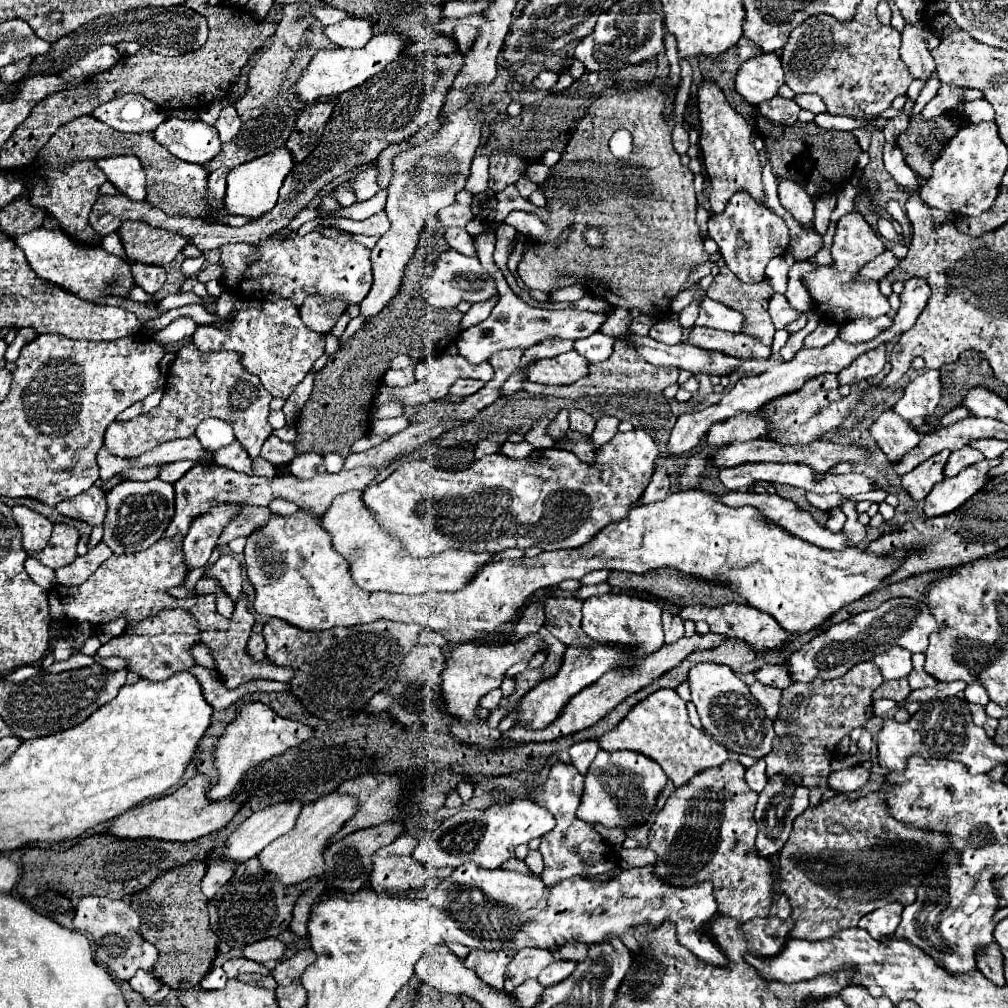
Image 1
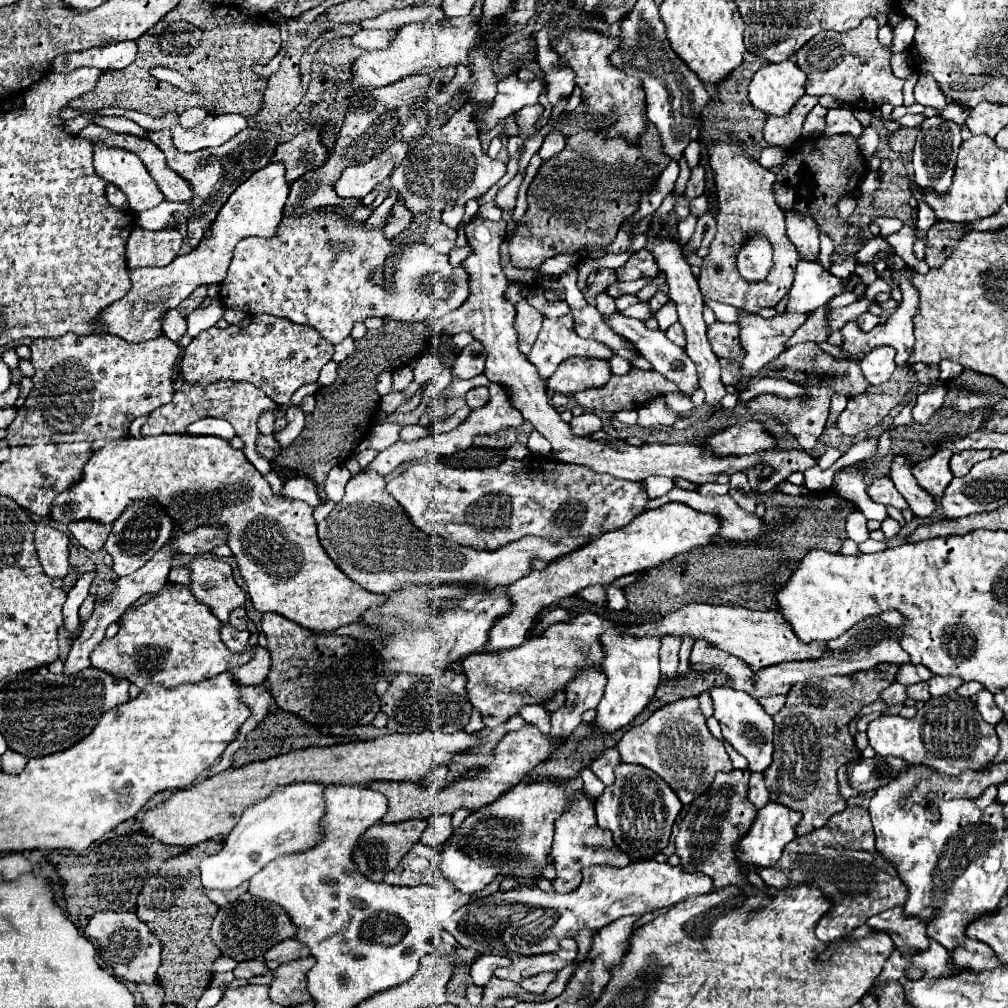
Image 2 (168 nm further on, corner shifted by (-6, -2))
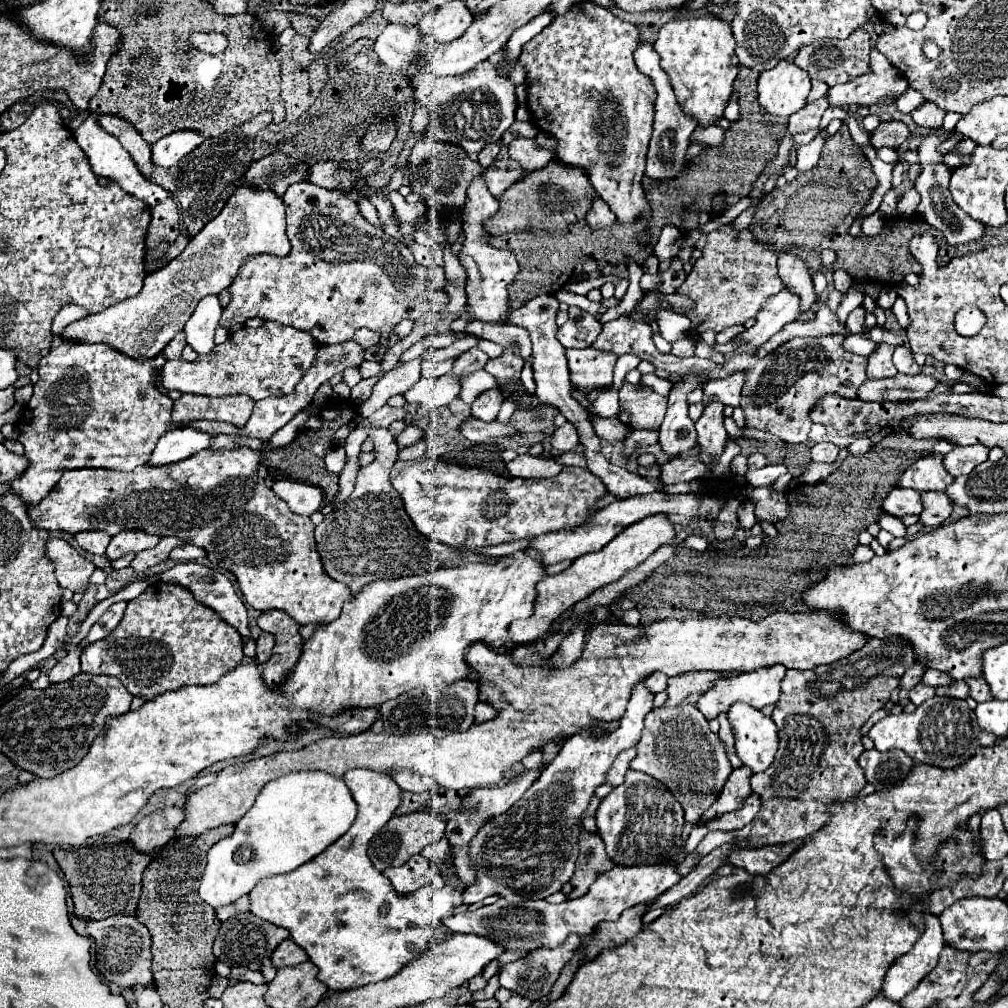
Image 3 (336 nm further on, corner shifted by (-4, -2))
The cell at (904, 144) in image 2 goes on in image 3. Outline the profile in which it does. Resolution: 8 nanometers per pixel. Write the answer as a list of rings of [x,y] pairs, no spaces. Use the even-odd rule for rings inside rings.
[[[888,121],[888,123],[882,123],[872,133],[870,143],[872,143],[874,149],[880,149],[880,147],[898,149],[908,139],[908,135],[910,135],[910,129],[908,129],[906,123],[902,123],[902,121]]]

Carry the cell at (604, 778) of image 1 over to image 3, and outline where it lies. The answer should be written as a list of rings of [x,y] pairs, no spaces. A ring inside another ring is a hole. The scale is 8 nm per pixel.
[[[632,769],[626,773],[626,781],[600,801],[596,811],[598,835],[604,839],[606,851],[616,865],[670,863],[676,855],[684,853],[682,825],[684,811],[668,787],[654,777]]]

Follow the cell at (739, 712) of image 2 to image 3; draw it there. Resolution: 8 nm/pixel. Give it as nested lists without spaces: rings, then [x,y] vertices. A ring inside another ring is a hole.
[[[734,703],[728,709],[728,721],[732,725],[736,755],[752,773],[766,771],[778,749],[776,725],[770,717],[746,703]]]

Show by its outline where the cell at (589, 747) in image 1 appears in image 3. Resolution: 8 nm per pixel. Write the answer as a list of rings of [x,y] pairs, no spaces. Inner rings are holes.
[[[626,749],[626,751],[622,751],[622,753],[614,759],[612,767],[610,767],[608,773],[606,773],[606,783],[608,783],[608,785],[616,787],[616,785],[622,785],[622,783],[624,783],[624,775],[626,775],[626,771],[628,771],[628,763],[630,763],[630,759],[634,759],[634,755],[636,755],[634,749]]]

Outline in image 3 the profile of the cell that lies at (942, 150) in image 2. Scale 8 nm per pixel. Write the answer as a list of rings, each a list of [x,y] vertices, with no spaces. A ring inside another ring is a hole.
[[[928,129],[928,131],[926,131],[926,135],[922,137],[920,147],[918,147],[920,175],[918,175],[916,183],[914,183],[914,187],[916,187],[916,191],[918,191],[920,197],[922,197],[922,199],[920,199],[920,205],[918,205],[918,215],[920,215],[926,223],[930,223],[932,227],[940,229],[950,245],[960,245],[960,243],[970,243],[970,241],[978,239],[978,237],[982,235],[982,231],[984,231],[984,225],[978,223],[978,221],[974,221],[974,219],[970,219],[970,217],[954,203],[954,199],[952,199],[952,195],[950,195],[948,183],[950,183],[950,173],[952,173],[952,169],[942,161],[944,153],[940,153],[940,145],[942,145],[946,139],[950,139],[950,137],[954,137],[954,131],[950,131],[950,133],[946,133],[944,129]]]

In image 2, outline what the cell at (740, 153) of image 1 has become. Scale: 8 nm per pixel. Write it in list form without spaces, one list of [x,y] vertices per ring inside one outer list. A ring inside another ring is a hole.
[[[720,135],[720,143],[716,143],[710,149],[710,165],[716,173],[720,209],[716,215],[718,231],[710,243],[710,253],[704,257],[704,265],[698,275],[698,285],[706,299],[758,313],[762,309],[776,307],[778,301],[790,291],[798,255],[796,255],[796,247],[786,237],[784,211],[774,201],[774,193],[772,193],[774,173],[764,169],[758,161],[752,161],[736,145],[738,145],[736,139],[732,139],[730,135]],[[754,235],[764,235],[774,249],[772,271],[768,273],[768,279],[762,279],[760,283],[748,283],[738,273],[736,266],[736,255],[740,247]]]

